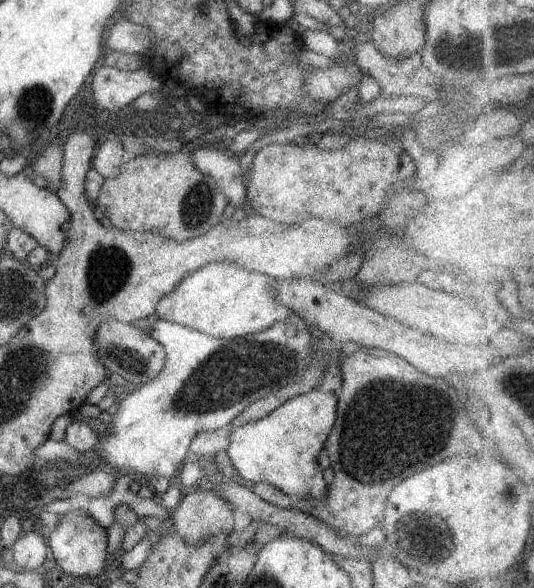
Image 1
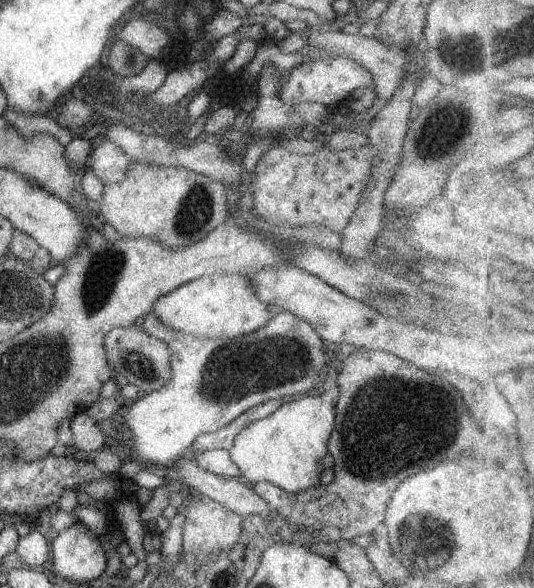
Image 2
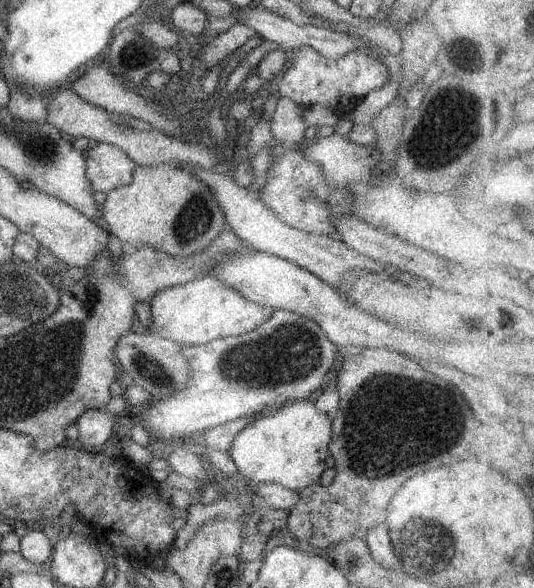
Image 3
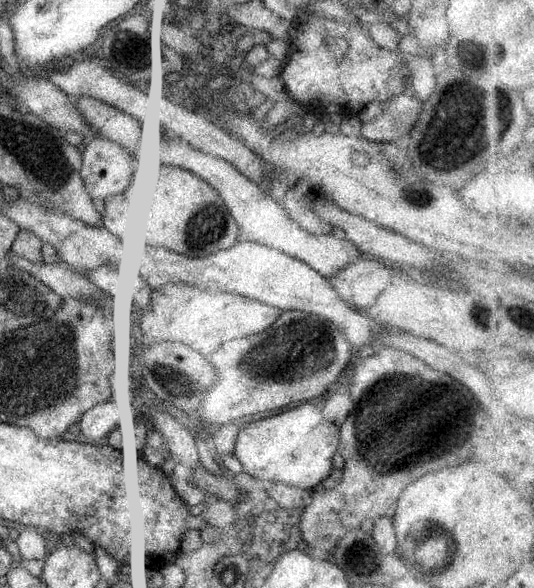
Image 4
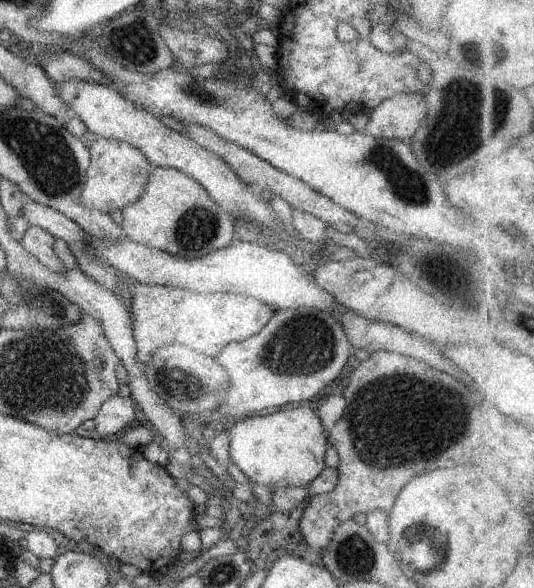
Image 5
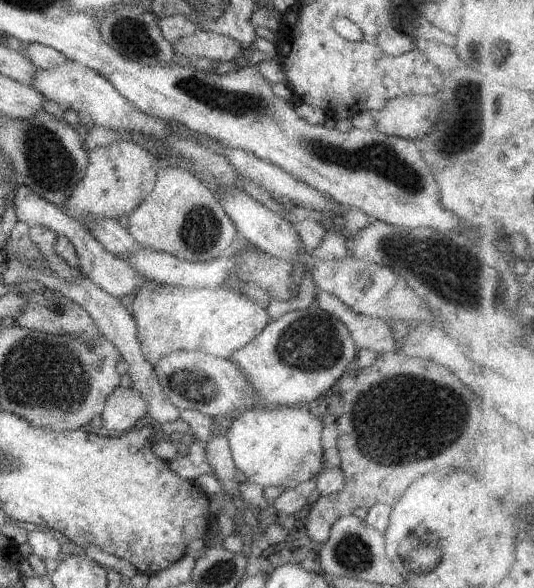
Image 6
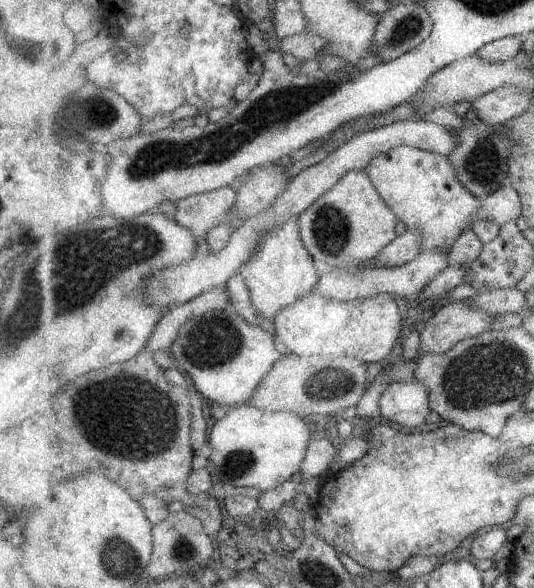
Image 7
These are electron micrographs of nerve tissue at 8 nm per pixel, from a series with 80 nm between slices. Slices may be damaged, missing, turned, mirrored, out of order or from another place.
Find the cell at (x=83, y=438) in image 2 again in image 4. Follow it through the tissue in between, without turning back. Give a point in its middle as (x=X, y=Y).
(x=104, y=417)

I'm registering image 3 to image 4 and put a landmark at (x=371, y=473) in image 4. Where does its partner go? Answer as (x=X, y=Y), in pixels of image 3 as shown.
(x=364, y=473)

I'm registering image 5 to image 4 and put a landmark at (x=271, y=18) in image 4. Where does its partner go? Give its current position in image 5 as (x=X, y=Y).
(x=267, y=18)

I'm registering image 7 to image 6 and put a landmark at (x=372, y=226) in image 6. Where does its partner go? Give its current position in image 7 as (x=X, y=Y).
(x=161, y=226)

